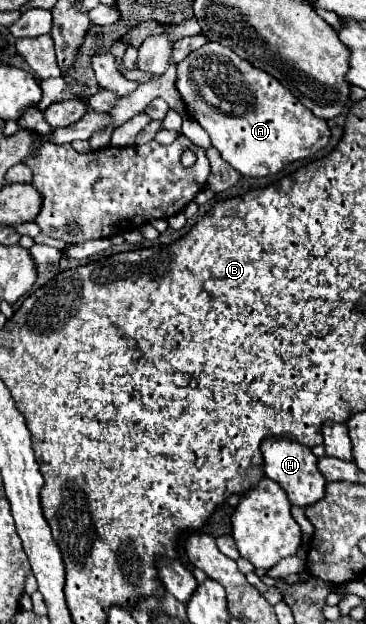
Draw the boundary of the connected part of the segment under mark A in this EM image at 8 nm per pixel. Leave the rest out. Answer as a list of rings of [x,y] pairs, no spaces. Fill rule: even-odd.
[[[208,41],[178,63],[176,87],[186,101],[188,113],[210,133],[212,145],[220,151],[222,159],[244,177],[276,175],[286,165],[322,151],[330,141],[330,129],[324,119],[318,119],[312,111],[308,111],[294,95],[290,95],[284,85],[278,83],[278,79],[266,75],[262,69],[252,67],[248,61],[220,43]]]

